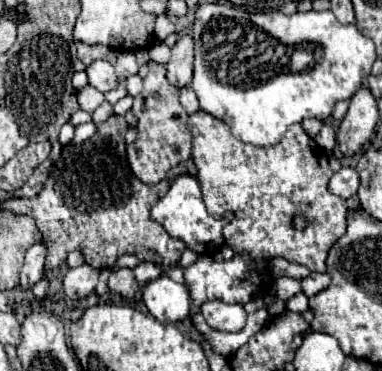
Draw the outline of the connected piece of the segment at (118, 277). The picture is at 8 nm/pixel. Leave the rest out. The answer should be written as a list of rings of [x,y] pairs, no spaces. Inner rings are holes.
[[[118,268],[108,278],[108,288],[112,294],[118,294],[122,298],[132,298],[138,292],[138,282],[134,278],[134,272],[130,268]]]

